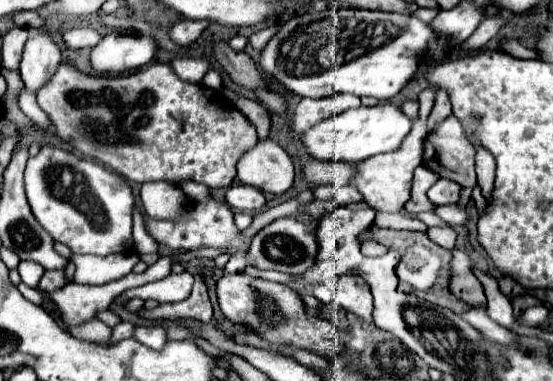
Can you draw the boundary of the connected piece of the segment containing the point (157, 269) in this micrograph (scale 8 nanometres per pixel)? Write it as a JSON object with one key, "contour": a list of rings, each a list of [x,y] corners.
{"contour":[[[165,256],[165,258],[159,258],[153,266],[149,266],[143,274],[127,274],[123,276],[121,280],[115,280],[115,282],[107,282],[107,284],[101,284],[101,286],[91,286],[91,284],[75,284],[75,282],[69,282],[65,284],[63,288],[59,290],[53,290],[49,292],[49,298],[59,306],[61,314],[63,314],[63,320],[67,324],[81,324],[81,322],[87,322],[91,318],[95,318],[95,314],[99,310],[107,310],[109,304],[119,296],[123,294],[127,288],[135,288],[135,286],[141,286],[141,284],[147,284],[147,282],[155,282],[155,280],[161,280],[165,276],[171,274],[171,258]]]}

